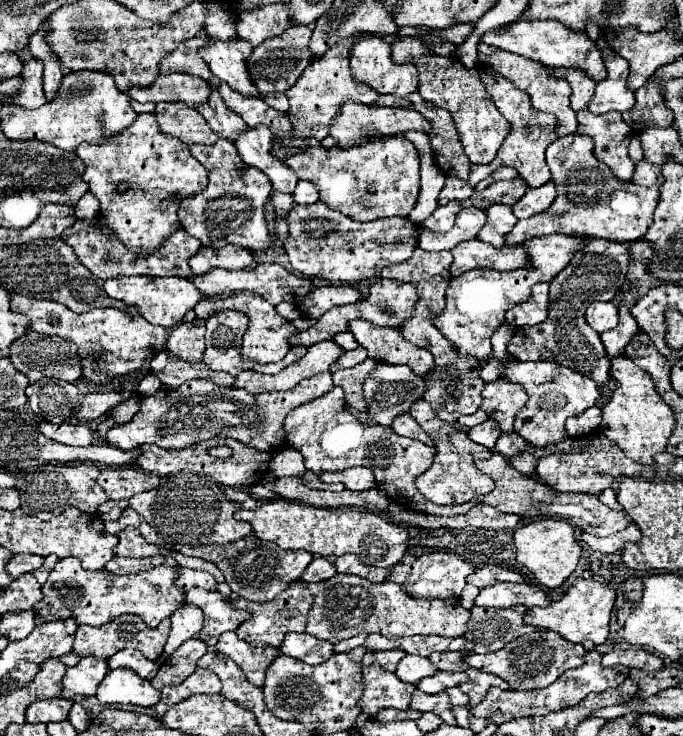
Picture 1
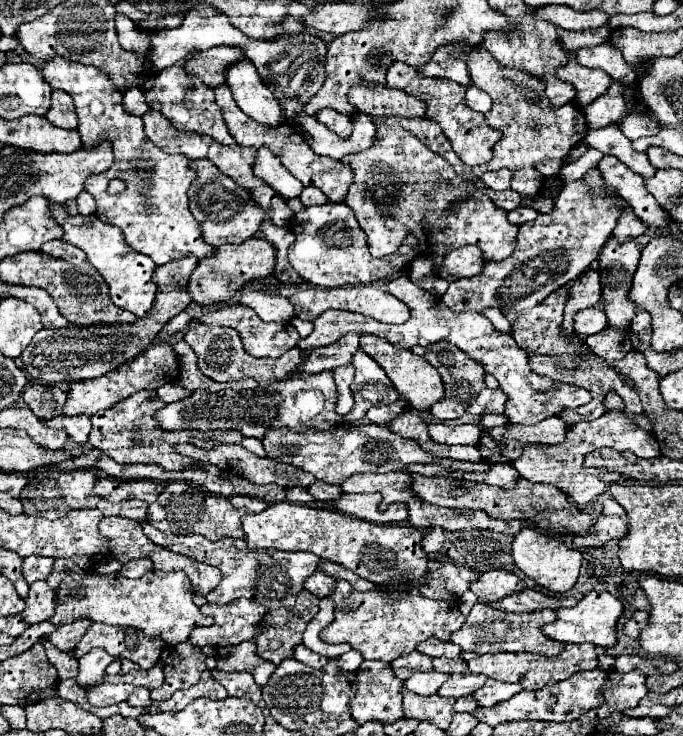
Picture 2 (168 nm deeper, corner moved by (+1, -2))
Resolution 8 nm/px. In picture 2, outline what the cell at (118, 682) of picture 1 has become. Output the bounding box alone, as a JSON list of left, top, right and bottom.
[127,688,153,708]

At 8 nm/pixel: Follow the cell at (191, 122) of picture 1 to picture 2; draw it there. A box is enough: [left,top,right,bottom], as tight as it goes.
[143,110,211,160]

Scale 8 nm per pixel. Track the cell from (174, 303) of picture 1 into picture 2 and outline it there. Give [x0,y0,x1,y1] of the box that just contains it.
[49,200,157,316]

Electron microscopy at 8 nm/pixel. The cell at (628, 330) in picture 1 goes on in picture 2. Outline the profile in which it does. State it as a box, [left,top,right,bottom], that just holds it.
[599,238,641,328]

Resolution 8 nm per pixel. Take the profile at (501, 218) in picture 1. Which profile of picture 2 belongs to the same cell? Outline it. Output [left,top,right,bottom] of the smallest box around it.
[341,128,519,260]

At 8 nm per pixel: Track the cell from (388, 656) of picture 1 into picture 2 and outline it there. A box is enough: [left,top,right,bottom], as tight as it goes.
[391,650,433,680]

